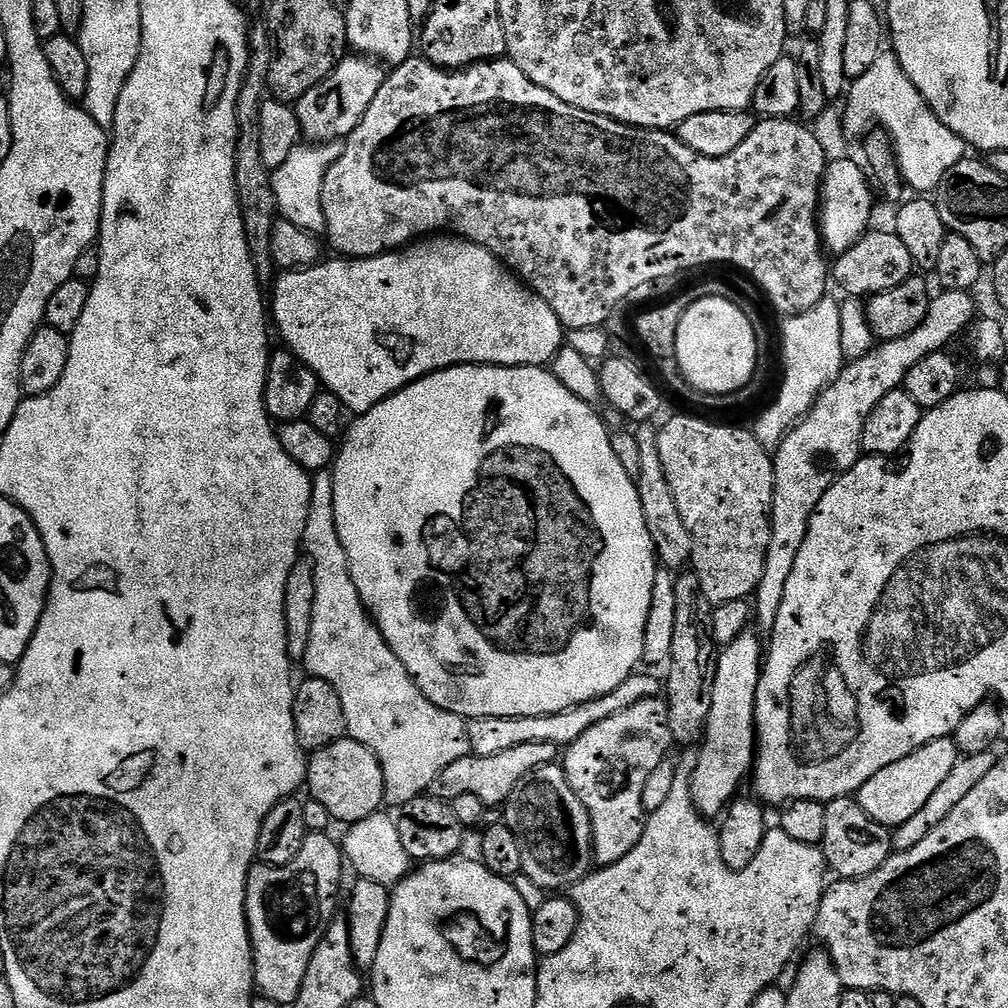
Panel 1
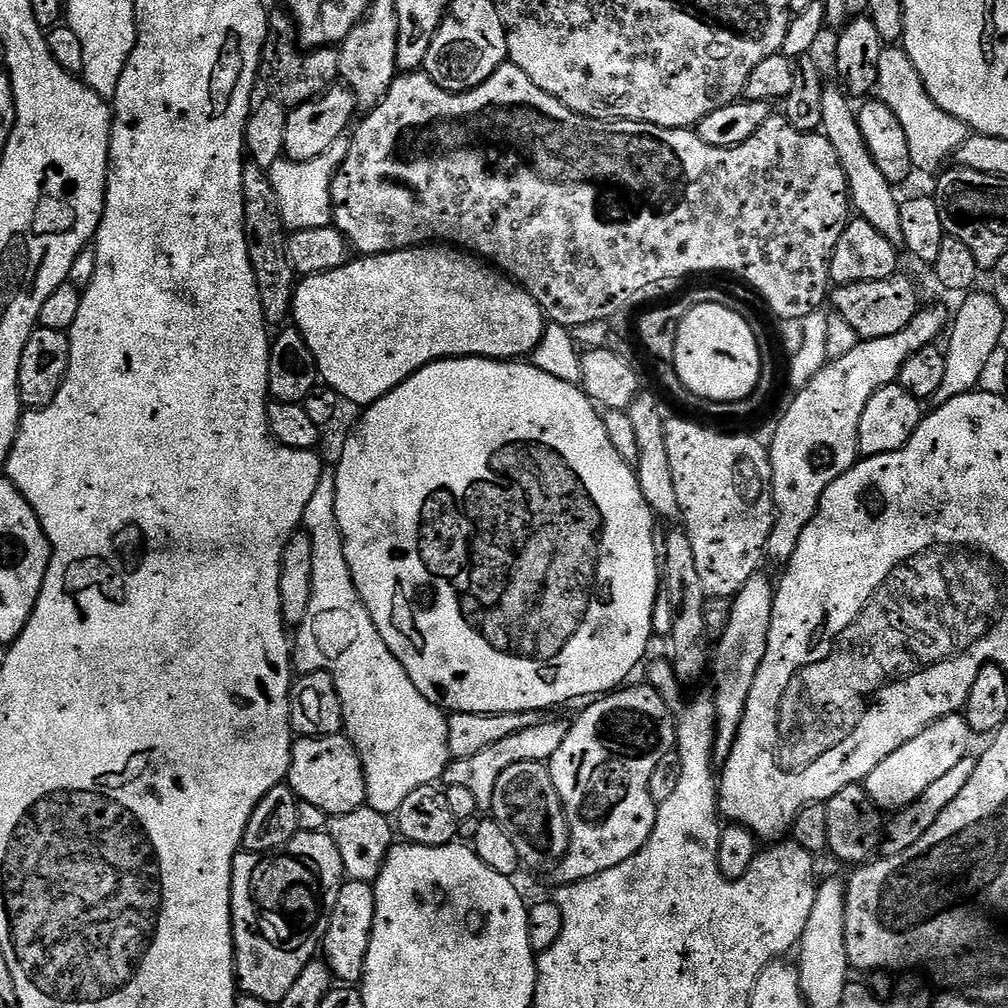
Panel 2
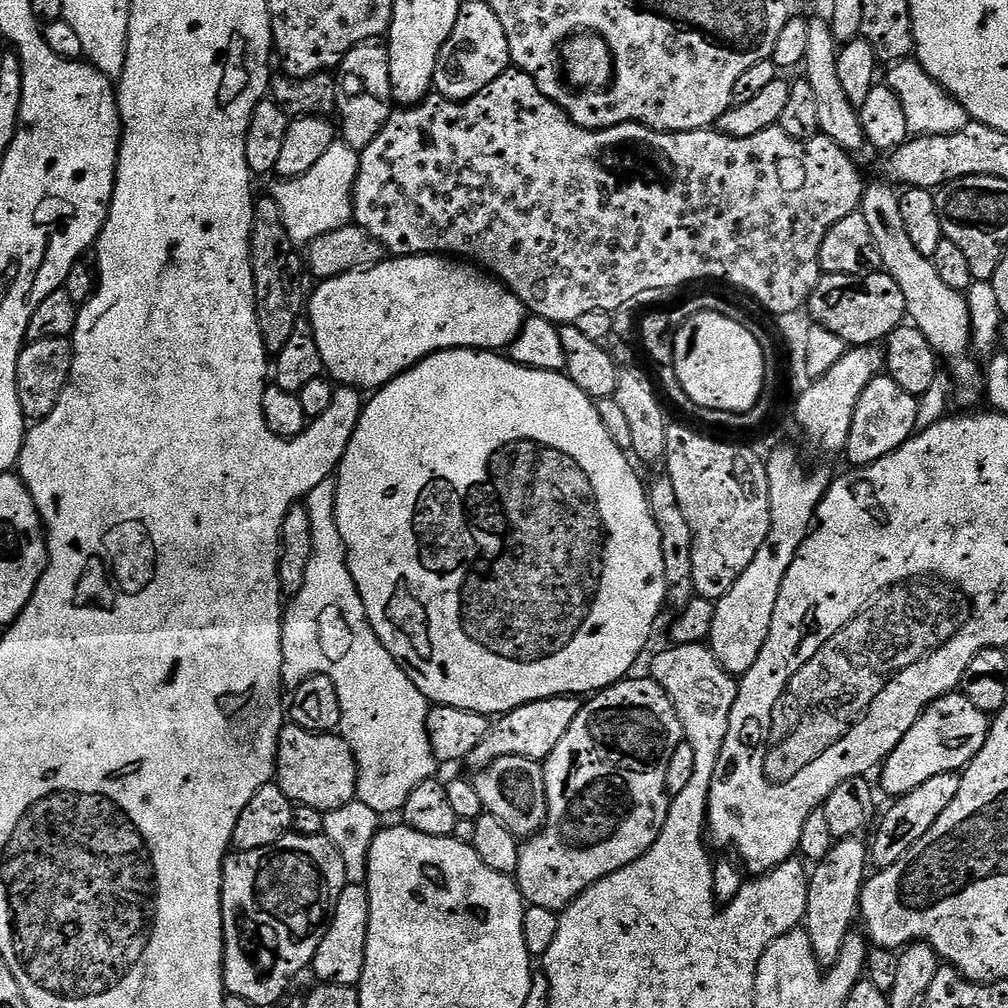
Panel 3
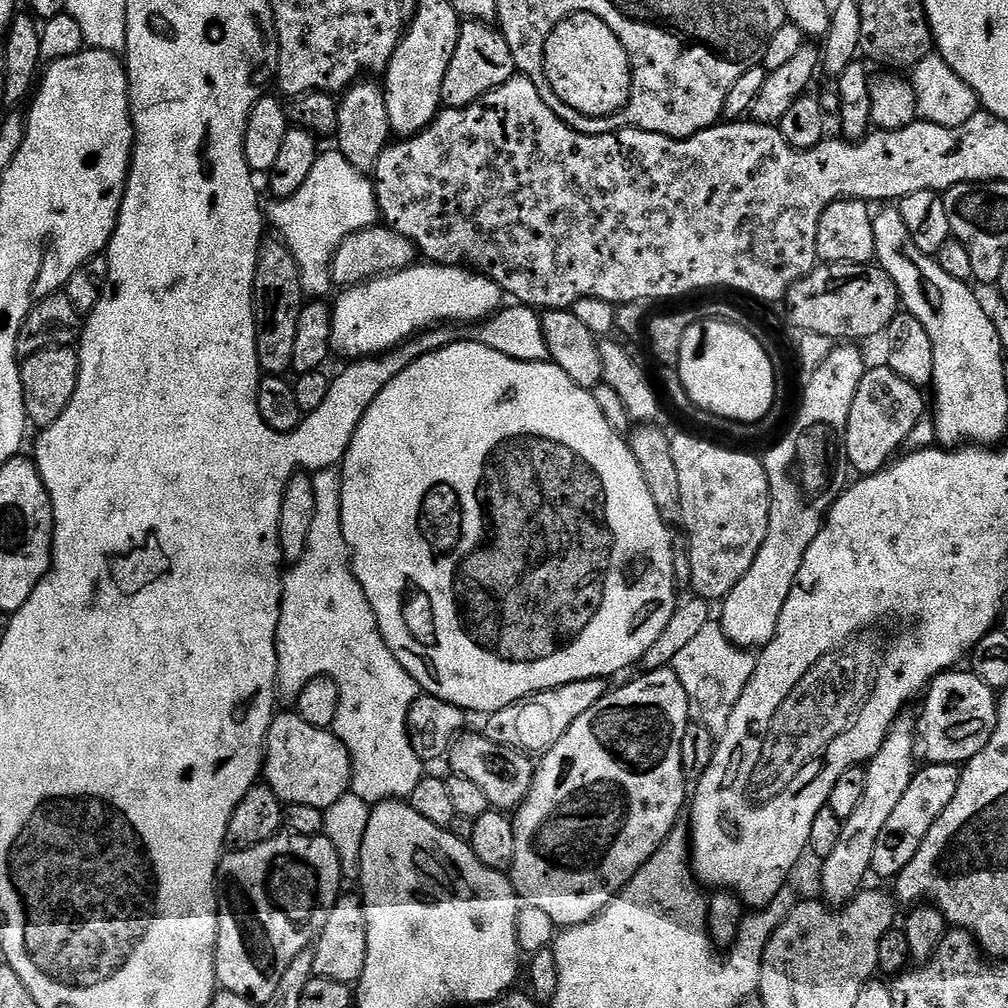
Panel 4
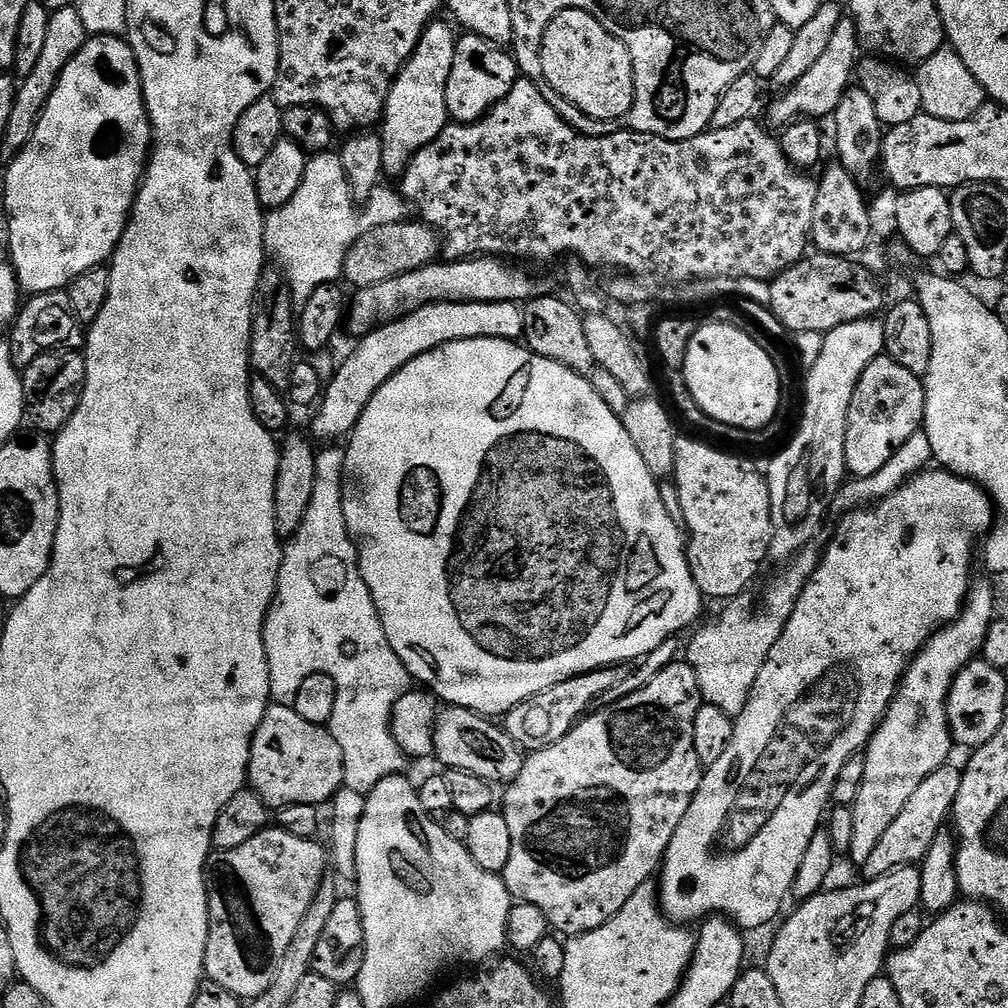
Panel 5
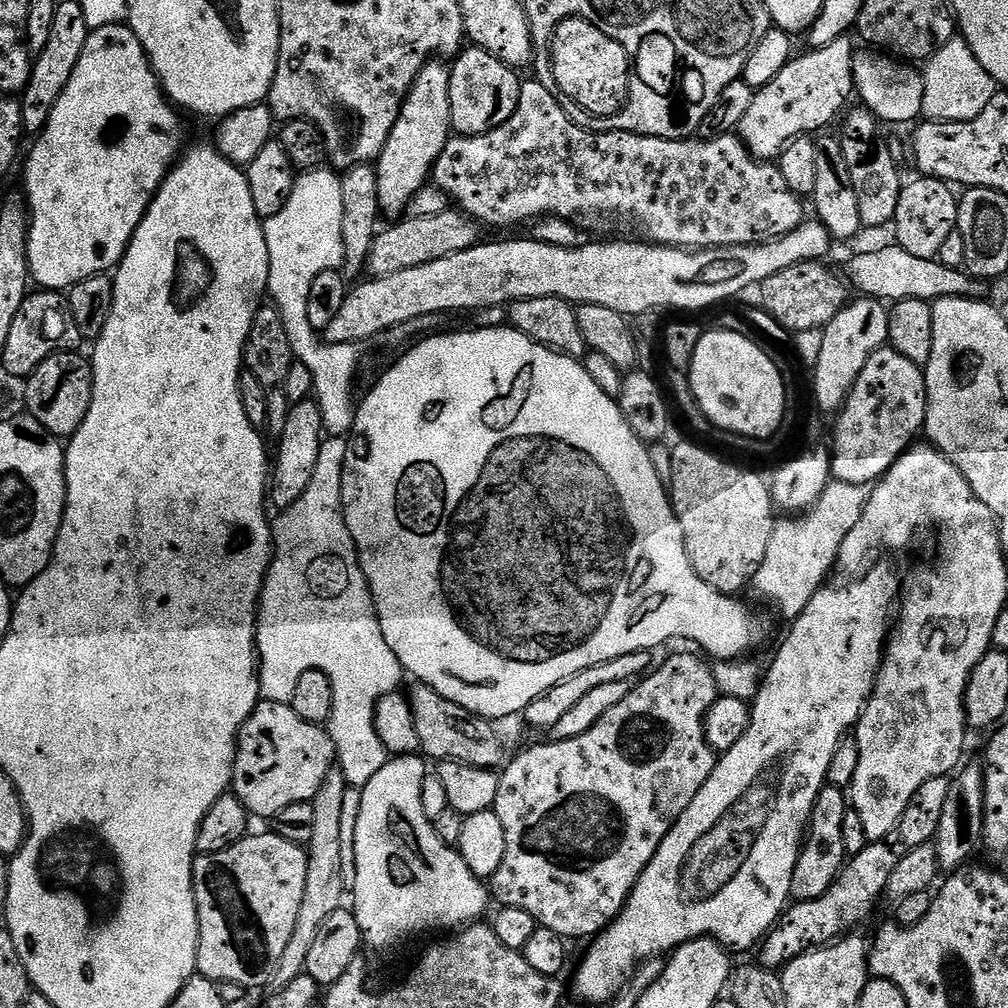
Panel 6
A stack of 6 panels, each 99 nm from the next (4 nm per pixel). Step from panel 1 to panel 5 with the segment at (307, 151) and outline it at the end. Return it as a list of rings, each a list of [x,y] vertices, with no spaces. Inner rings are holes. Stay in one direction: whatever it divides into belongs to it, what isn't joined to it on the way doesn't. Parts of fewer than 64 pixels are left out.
[[[335,151],[317,152],[309,159],[306,174],[302,174],[302,186],[298,186],[294,198],[286,202],[286,206],[271,209],[264,217],[264,246],[269,257],[274,259],[275,267],[288,277],[288,285],[292,291],[292,303],[303,306],[306,298],[318,290],[323,284],[337,283],[344,275],[346,254],[354,246],[358,237],[366,235],[378,226],[398,224],[409,215],[410,209],[403,196],[395,187],[381,186],[367,204],[359,208],[352,196],[350,186],[346,182],[346,170],[342,170],[342,162]]]

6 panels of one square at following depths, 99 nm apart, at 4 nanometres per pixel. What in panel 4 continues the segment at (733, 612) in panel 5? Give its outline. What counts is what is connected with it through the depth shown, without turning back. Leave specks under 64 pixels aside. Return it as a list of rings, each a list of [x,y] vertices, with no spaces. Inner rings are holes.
[[[709,622],[698,635],[686,645],[670,665],[682,682],[682,690],[688,695],[688,715],[697,725],[709,730],[722,730],[734,714],[742,690],[750,682],[756,669],[757,657],[751,651],[731,644],[719,623]]]

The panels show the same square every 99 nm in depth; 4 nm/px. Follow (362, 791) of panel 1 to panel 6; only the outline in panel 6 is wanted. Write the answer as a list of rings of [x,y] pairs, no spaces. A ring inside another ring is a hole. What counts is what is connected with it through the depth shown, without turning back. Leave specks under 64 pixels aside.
[[[261,699],[236,737],[236,761],[232,767],[231,791],[253,817],[275,818],[279,812],[286,810],[286,806],[294,806],[294,802],[312,801],[318,794],[318,786],[326,782],[326,774],[336,763],[336,747],[321,725],[298,718],[291,704]]]

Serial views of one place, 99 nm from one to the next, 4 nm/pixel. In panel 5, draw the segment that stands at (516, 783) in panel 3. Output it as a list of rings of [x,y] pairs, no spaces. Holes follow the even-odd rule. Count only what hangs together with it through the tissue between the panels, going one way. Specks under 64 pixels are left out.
[[[455,706],[445,707],[436,718],[435,759],[440,759],[445,764],[445,769],[474,774],[493,786],[511,784],[514,778],[518,778],[526,756],[508,737],[503,727],[496,725],[495,728],[492,724],[495,723],[491,719],[480,716],[477,712]]]

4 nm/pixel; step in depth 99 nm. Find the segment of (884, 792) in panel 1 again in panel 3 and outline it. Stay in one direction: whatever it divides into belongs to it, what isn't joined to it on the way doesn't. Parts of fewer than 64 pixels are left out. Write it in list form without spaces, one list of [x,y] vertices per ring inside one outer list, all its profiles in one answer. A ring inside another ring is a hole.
[[[961,691],[940,696],[925,708],[902,742],[884,761],[880,770],[883,790],[892,798],[899,798],[938,774],[961,771],[985,745],[990,728],[989,715]]]

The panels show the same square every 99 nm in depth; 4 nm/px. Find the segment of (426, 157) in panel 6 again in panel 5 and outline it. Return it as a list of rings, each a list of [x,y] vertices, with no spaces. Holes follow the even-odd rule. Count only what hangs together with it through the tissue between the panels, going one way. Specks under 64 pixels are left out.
[[[433,22],[424,31],[414,54],[396,75],[388,101],[384,104],[378,135],[382,142],[385,177],[403,176],[412,156],[430,142],[434,142],[434,138],[438,138],[438,134],[442,134],[442,130],[450,123],[446,106],[446,82],[450,82],[450,70],[454,70],[458,32],[451,23],[440,23]]]

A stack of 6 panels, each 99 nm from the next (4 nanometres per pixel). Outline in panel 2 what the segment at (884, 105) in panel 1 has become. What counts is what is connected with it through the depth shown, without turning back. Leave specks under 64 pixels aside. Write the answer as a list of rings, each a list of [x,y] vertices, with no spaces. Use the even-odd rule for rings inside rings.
[[[885,47],[882,58],[878,58],[878,82],[874,96],[897,115],[898,122],[905,130],[913,169],[921,168],[924,172],[935,173],[947,156],[949,159],[968,141],[968,125],[946,114],[946,110],[942,110],[942,106],[938,106],[934,98],[930,98],[914,62],[910,62],[903,47]]]

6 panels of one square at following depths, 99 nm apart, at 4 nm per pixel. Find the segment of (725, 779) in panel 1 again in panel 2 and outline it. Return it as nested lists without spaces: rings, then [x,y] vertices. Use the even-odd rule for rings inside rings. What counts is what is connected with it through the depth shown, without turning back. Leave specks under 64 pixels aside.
[[[757,574],[731,597],[729,624],[714,648],[714,663],[710,668],[710,676],[716,679],[716,741],[714,757],[723,762],[730,758],[730,750],[734,750],[734,742],[738,738],[738,726],[742,726],[742,714],[746,710],[746,698],[750,698],[750,686],[754,686],[754,674],[758,674],[758,666],[762,666],[762,658],[766,658],[766,642],[770,634],[770,618],[774,606],[774,584]]]

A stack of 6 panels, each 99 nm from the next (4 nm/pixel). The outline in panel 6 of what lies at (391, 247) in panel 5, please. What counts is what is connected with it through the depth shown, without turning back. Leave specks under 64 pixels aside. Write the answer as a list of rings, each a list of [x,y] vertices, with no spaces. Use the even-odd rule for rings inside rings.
[[[459,210],[408,216],[389,224],[392,225],[388,229],[385,227],[377,231],[374,246],[370,246],[367,271],[373,277],[398,274],[398,270],[410,270],[410,266],[426,266],[426,262],[438,262],[438,258],[446,258],[446,254],[458,254],[458,250],[473,248],[482,240],[481,225]]]

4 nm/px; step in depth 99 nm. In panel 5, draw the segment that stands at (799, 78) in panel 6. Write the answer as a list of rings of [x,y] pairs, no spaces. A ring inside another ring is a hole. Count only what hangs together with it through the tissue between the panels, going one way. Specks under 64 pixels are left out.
[[[841,18],[837,29],[834,30],[834,38],[830,38],[818,62],[814,62],[813,68],[795,86],[783,89],[777,95],[780,97],[769,106],[767,123],[773,129],[780,130],[787,125],[795,124],[801,118],[831,117],[838,102],[842,102],[846,90],[853,83],[861,52],[856,23],[851,18]]]

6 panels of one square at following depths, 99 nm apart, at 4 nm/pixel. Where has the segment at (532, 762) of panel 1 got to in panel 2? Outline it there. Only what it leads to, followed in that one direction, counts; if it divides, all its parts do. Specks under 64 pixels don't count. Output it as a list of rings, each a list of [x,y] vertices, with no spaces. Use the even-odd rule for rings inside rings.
[[[541,719],[539,724],[530,726],[526,730],[518,730],[518,734],[510,734],[510,738],[502,738],[502,742],[494,742],[494,746],[486,746],[486,750],[478,754],[470,754],[470,758],[455,758],[444,771],[442,780],[447,786],[462,786],[474,794],[477,809],[488,810],[492,806],[492,787],[498,782],[502,770],[506,766],[518,762],[534,762],[535,760],[547,762],[562,746],[566,738],[569,725],[560,720]]]

